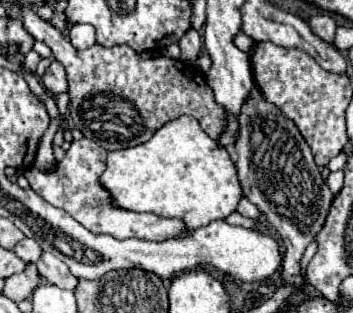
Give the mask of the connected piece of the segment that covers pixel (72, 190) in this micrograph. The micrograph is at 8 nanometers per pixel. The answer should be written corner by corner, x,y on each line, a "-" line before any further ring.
82,138
72,140
70,148
66,150
66,156
48,172
38,170
36,166
30,166
24,170
24,176
30,182
30,188
42,196
46,202
50,202
56,208
62,208
72,214
74,220
78,220
84,228
88,228
94,234
110,234
118,240
126,238
140,238
150,242
162,242
168,238
184,238
190,234
184,220
180,218
164,218
154,212
132,212
124,208
116,208
112,204
112,196
104,186
100,184
100,176
106,170
106,150
98,146
94,140

